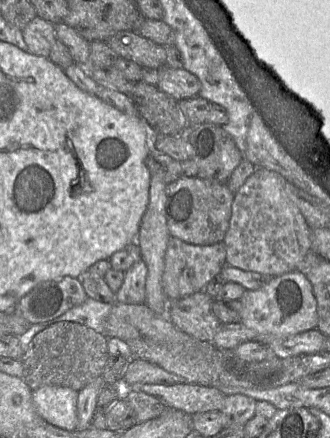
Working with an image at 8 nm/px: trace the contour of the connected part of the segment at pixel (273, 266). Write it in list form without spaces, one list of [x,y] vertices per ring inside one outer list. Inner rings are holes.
[[[257,169],[235,193],[229,228],[222,241],[227,265],[266,276],[296,270],[311,250],[311,229],[293,203],[293,188],[276,172]]]

